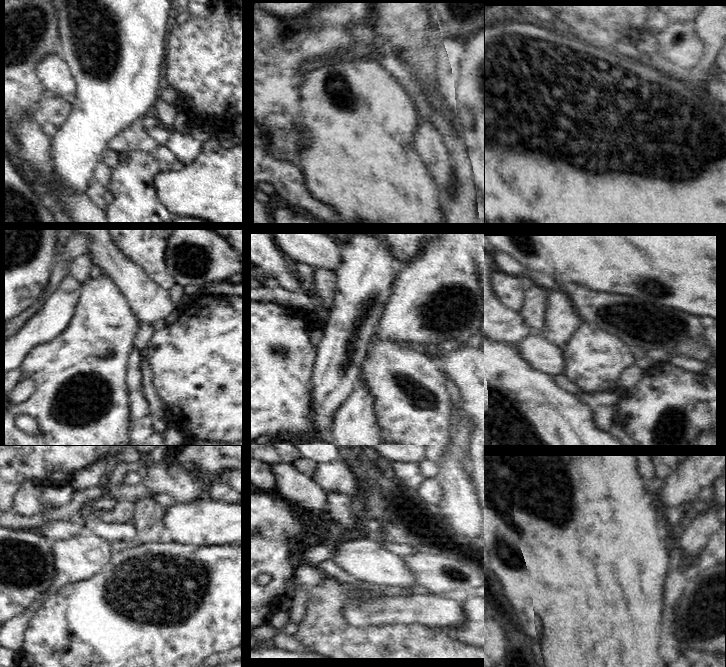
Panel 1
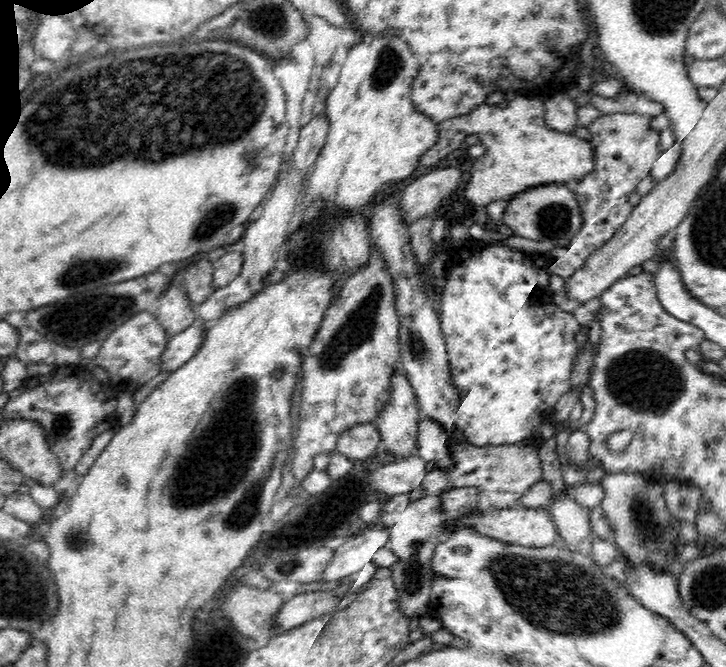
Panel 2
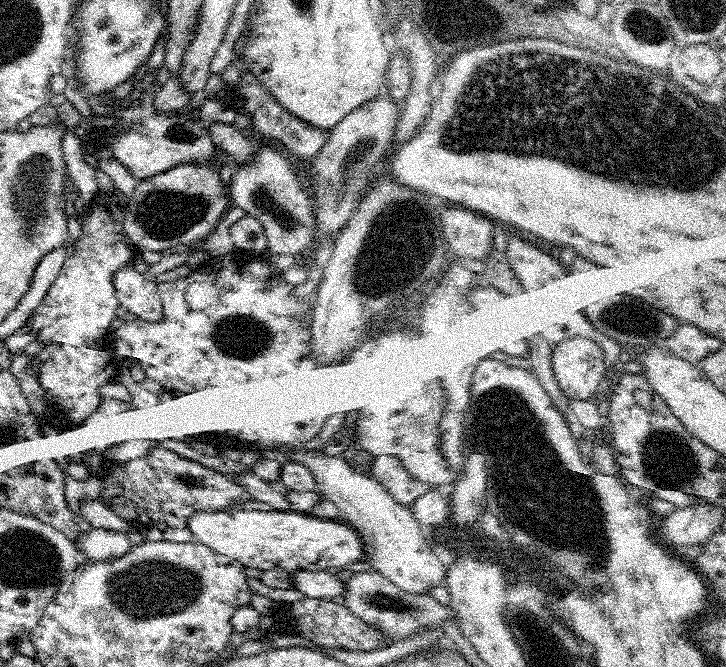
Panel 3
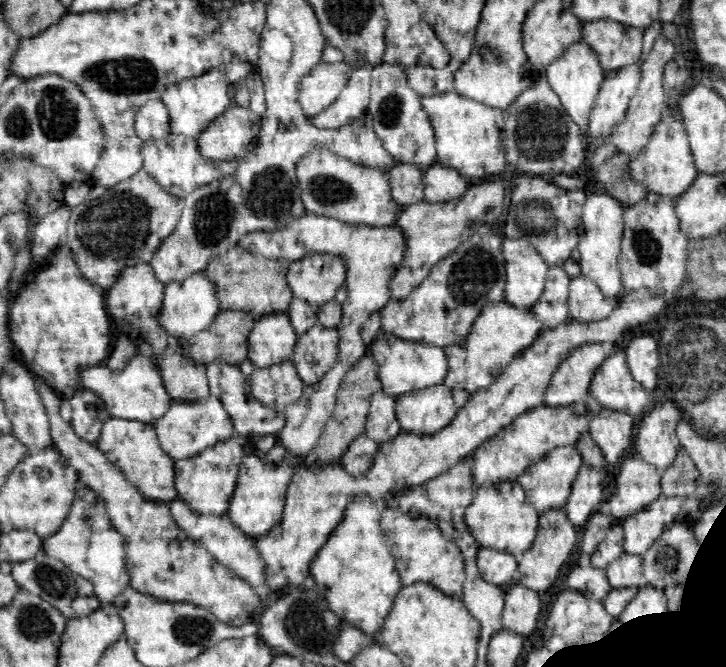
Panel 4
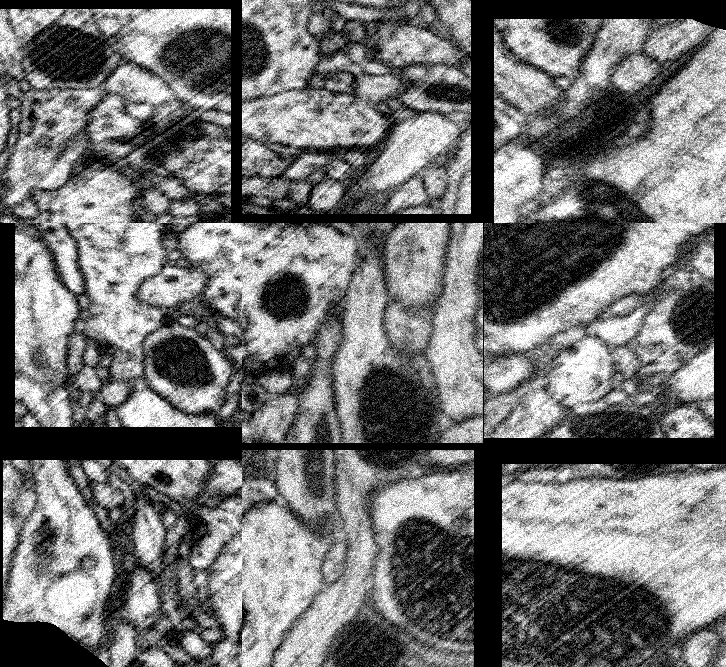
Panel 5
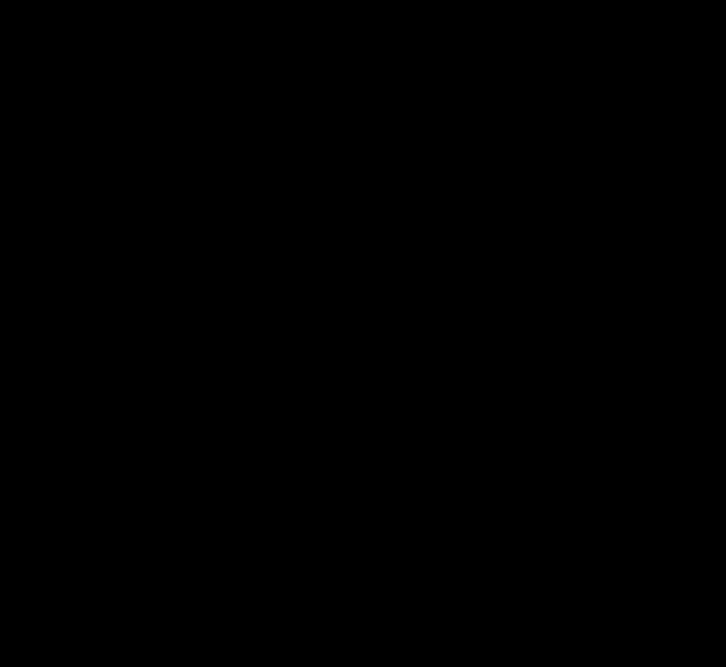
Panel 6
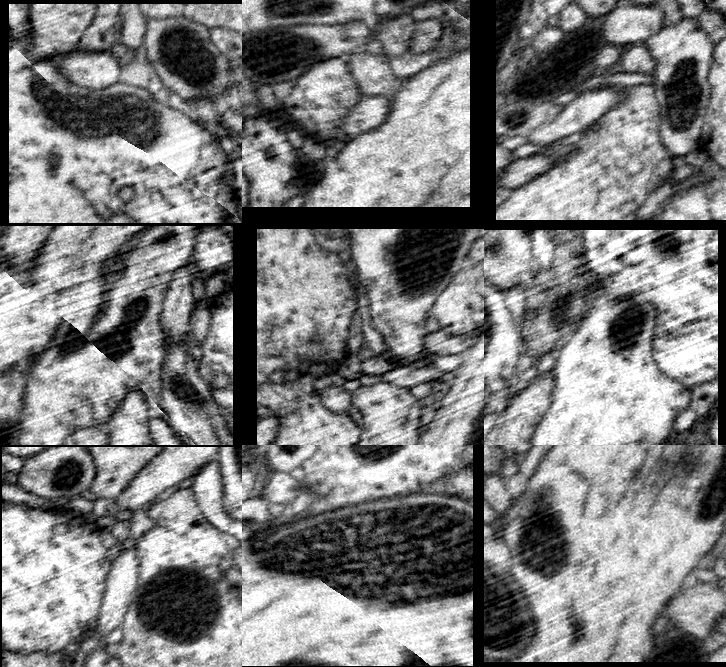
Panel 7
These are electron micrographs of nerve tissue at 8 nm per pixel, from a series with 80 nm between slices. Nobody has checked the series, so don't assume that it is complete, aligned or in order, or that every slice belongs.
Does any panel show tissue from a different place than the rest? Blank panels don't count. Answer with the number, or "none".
4

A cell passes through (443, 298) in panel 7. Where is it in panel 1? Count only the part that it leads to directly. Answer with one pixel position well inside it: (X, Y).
(55, 73)

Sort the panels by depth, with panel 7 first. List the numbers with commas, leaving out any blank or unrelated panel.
7, 2, 1, 5, 3

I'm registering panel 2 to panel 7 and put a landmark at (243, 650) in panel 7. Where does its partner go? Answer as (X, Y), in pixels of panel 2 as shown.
(34, 250)

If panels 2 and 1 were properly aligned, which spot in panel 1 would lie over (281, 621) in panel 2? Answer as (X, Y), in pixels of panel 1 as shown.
(473, 625)

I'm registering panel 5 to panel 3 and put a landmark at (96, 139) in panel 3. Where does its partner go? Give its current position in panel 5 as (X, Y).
(95, 414)

